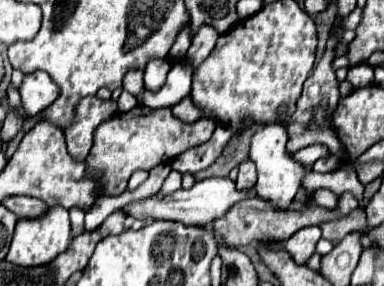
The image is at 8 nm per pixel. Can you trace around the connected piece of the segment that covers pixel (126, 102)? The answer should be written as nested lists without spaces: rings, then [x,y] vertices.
[[[123,90],[117,100],[118,111],[127,112],[137,105],[137,99],[126,90]]]

